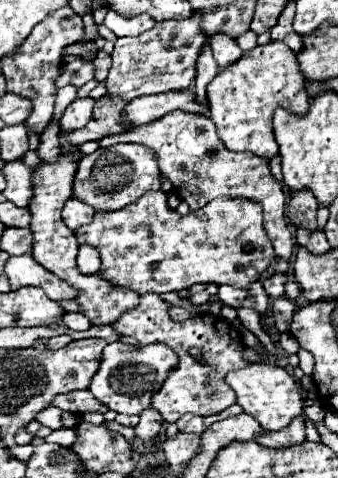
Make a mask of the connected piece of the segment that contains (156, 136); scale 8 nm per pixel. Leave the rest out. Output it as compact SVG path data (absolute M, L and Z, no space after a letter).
M173 111L153 123L131 127L117 135L105 135L99 145L115 143L139 143L153 149L157 165L165 177L173 183L177 195L189 205L191 211L205 207L217 197L241 197L247 201L263 203L265 211L265 231L273 243L277 257L291 259L293 255L293 235L285 223L285 193L283 185L271 175L269 161L255 153L235 153L229 151L215 133L215 125L207 115Z

